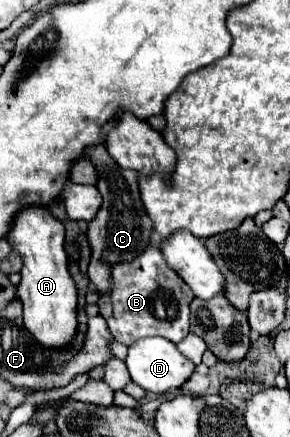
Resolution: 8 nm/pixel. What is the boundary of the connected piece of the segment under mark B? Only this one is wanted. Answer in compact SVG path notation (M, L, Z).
M152 242L144 248L144 254L132 262L118 262L110 270L112 290L108 292L112 302L112 316L108 318L110 334L130 346L138 338L162 336L178 344L190 334L190 300L194 298L190 286L164 262L160 248Z

